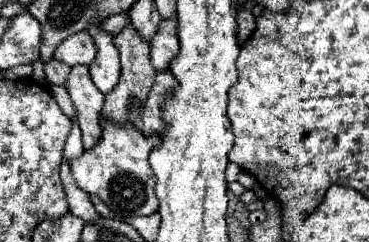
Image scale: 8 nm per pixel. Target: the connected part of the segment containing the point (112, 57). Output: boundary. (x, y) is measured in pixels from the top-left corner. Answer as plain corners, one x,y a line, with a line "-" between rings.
96,18
96,20
92,20
92,22
86,26
86,32
94,38
96,48
98,48
96,60
90,64
92,82
98,86
100,92
108,94
110,90
116,88
116,84
118,84
118,80
120,80
122,66
120,66
118,48
116,48
116,44
114,44
114,36
116,36
116,34
104,30
104,22
106,22
106,18

